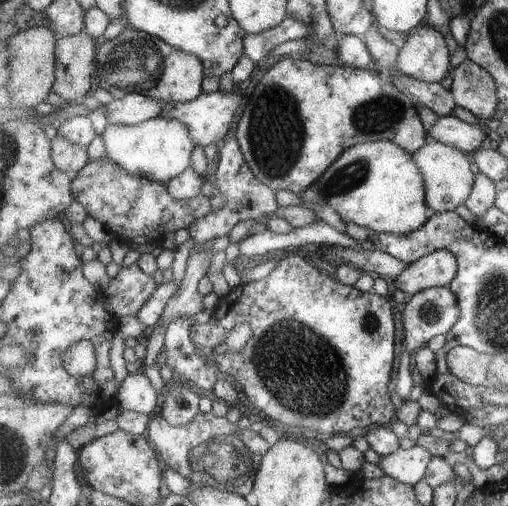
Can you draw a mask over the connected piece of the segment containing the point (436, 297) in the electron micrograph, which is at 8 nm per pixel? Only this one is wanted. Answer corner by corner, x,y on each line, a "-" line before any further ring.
450,286
443,288
433,287
429,290
418,292
418,294
407,300
403,312
407,351
410,354
416,354
436,336
448,334
459,322
458,318
460,318
460,306
458,306
458,298
452,292

